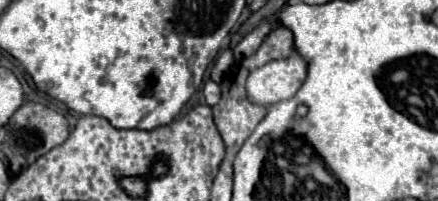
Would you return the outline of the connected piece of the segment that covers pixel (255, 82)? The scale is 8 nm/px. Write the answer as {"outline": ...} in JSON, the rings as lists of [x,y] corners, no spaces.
{"outline":[[[293,54],[289,58],[271,60],[269,64],[255,68],[247,76],[247,98],[253,104],[275,104],[289,100],[301,88],[307,76],[307,62]]]}

